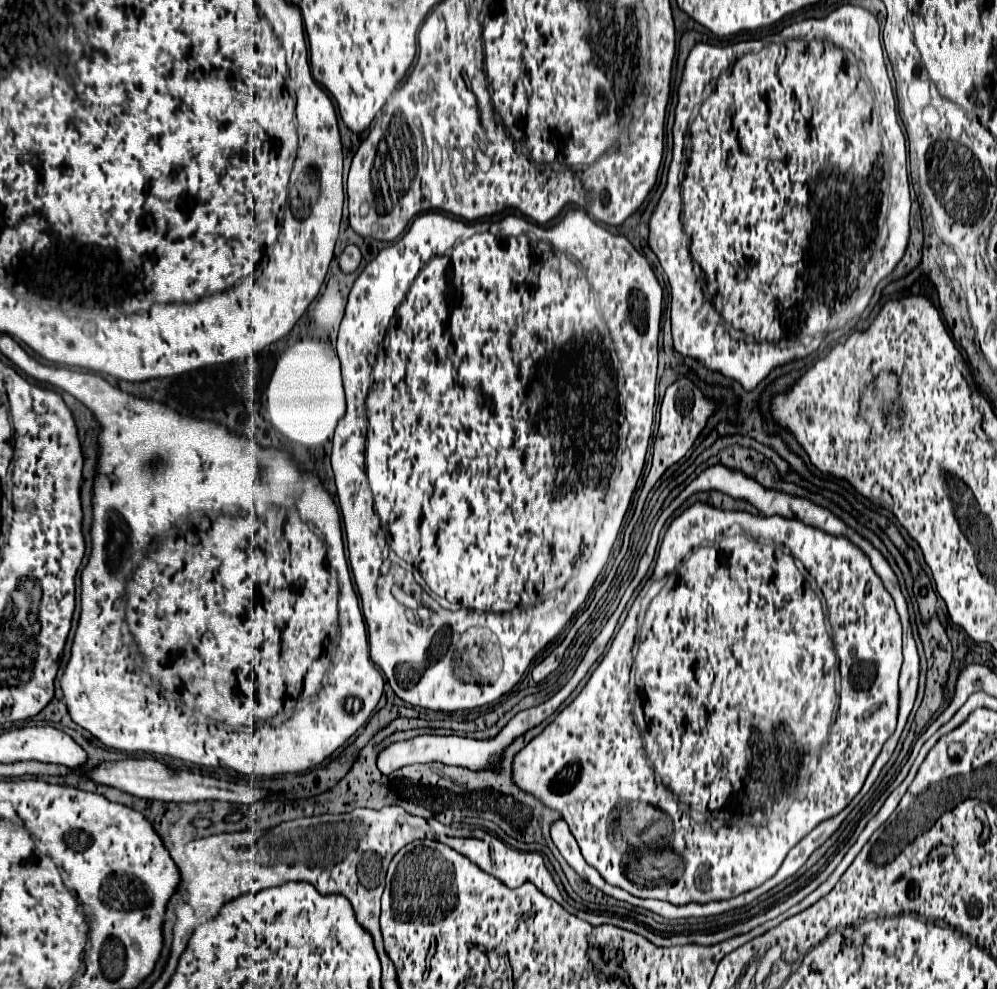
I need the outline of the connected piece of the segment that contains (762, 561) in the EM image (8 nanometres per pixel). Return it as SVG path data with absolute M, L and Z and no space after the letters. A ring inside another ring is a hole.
M698 500L698 502L694 502L694 504L692 504L692 506L688 506L688 508L686 508L686 510L684 510L684 512L682 512L682 514L680 514L680 516L676 516L676 518L674 518L674 520L672 520L672 524L670 524L670 526L668 526L668 530L666 530L666 534L664 534L664 542L662 542L662 546L660 546L660 552L658 552L658 560L656 560L656 568L654 568L654 571L653 571L653 574L652 574L652 576L651 576L651 577L650 577L650 579L649 579L649 580L648 580L648 581L647 581L647 582L646 582L646 583L645 583L645 585L644 585L644 586L643 586L643 588L642 588L642 589L641 589L641 590L640 590L640 592L639 592L639 594L638 594L638 596L637 596L637 598L636 598L636 599L635 599L635 601L634 601L634 603L633 603L633 604L632 604L632 607L631 607L631 609L630 609L630 611L629 611L629 612L628 612L628 615L627 615L627 617L626 617L626 619L625 619L625 621L624 621L624 624L622 624L622 628L620 628L620 630L618 630L618 634L616 634L616 638L614 638L614 640L612 640L612 644L611 644L611 646L610 646L610 650L608 650L608 651L607 651L607 652L606 652L606 653L605 653L605 654L604 654L604 656L603 656L603 659L602 659L602 662L600 662L600 664L598 664L598 668L596 668L596 670L594 670L594 672L592 672L592 676L590 676L590 680L588 680L588 682L586 682L586 686L584 686L584 690L582 690L582 692L580 692L580 694L578 694L578 696L576 696L576 698L574 698L574 700L572 700L572 702L570 702L570 704L568 704L568 706L566 706L566 708L564 708L564 710L562 710L562 712L560 712L560 714L558 714L558 716L556 716L556 718L554 718L554 720L552 720L552 722L550 722L550 724L548 724L548 726L546 726L546 728L544 728L544 730L542 730L542 732L540 732L540 734L538 734L538 736L536 736L536 738L532 738L532 740L530 740L530 742L528 742L528 744L526 744L526 746L524 746L524 748L522 748L522 750L520 750L520 752L518 752L518 754L516 754L516 756L514 756L514 762L512 762L512 782L514 782L514 784L516 784L516 786L518 786L518 788L522 788L522 790L524 790L524 792L526 792L526 794L532 794L532 796L534 796L534 798L536 798L536 800L538 800L538 802L540 802L540 804L544 804L544 806L546 806L546 808L550 808L550 810L556 810L556 812L558 812L558 814L560 814L560 816L562 816L562 820L566 820L566 824L568 824L568 826L570 826L570 832L572 832L572 836L574 836L574 838L576 838L576 842L578 842L578 846L580 846L580 850L582 850L582 856L584 856L584 860L586 860L586 862L588 862L588 864L590 864L590 866L592 866L592 868L596 868L596 870L598 870L598 872L600 872L600 876L602 876L602 878L606 878L606 882L608 882L608 884L614 884L614 886L618 886L618 888L624 888L624 890L626 890L626 892L630 892L630 894L632 894L632 896L638 896L638 898L656 898L656 900L666 900L666 902L672 902L672 904L676 904L676 906L686 906L686 904L690 904L690 902L696 902L696 904L708 904L708 902L716 902L716 900L730 900L730 898L736 898L736 896L740 896L740 894L744 894L744 892L748 892L748 890L752 890L752 888L756 888L756 886L760 886L760 884L764 884L764 882L766 882L766 880L768 880L768 878L772 878L772 876L774 876L774 874L776 874L776 870L778 870L778 868L780 868L780 866L782 866L782 862L784 862L784 858L786 858L786 856L788 856L788 850L792 850L792 846L796 846L796 844L798 844L798 842L800 842L800 840L802 840L802 838L804 838L804 836L806 836L806 834L810 834L810 830L814 830L814 828L816 828L816 826L818 826L818 824L820 824L820 822L824 822L824 820L828 820L828 818L834 818L834 816L836 816L836 814L840 814L840 812L842 812L842 810L844 810L844 808L846 808L846 806L848 806L848 804L850 804L850 802L852 802L852 798L854 798L854 796L856 796L856 794L858 794L858 792L860 792L860 788L862 788L862 786L864 786L864 778L866 778L866 776L868 776L868 770L870 770L870 768L872 768L872 764L874 764L874 760L876 760L876 758L878 758L878 754L880 754L880 750L882 750L882 746L884 746L884 742L886 742L886 740L888 740L888 738L890 738L890 736L892 736L892 734L894 734L894 730L896 730L896 710L898 710L898 696L900 696L900 690L898 690L898 678L900 678L900 668L902 668L902 662L904 662L904 660L902 660L902 626L900 626L900 616L898 616L898 614L896 614L896 606L894 606L894 602L892 602L892 596L890 596L890 594L888 594L888 590L884 590L884 584L882 584L882 580L880 580L880 576L878 576L878 574L876 574L876 572L874 572L874 570L872 570L872 564L870 564L870 558L868 558L868 556L866 556L866 554L864 554L864 552L862 552L862 550L860 550L860 548L858 548L858 546L852 546L852 542L850 542L850 540L848 540L848 538L844 538L844 536L832 536L832 534L826 534L826 532L824 532L824 530L816 530L816 528L814 528L814 526L808 526L808 524L804 524L804 522L800 522L800 520L798 520L798 518L780 518L780 516L762 516L762 514L750 514L750 512L746 512L746 510L722 510L722 508L716 508L716 506L710 506L710 504L706 504L706 502L700 502L700 500ZM796 560L799 560L799 561L800 561L800 562L801 562L801 563L802 563L802 564L804 564L804 566L806 566L806 570L808 570L808 572L810 572L810 574L812 574L812 576L814 576L814 578L816 578L816 582L818 582L818 586L820 586L820 590L822 590L822 594L824 594L824 600L826 600L826 604L828 604L828 610L830 610L830 618L828 618L828 620L830 620L830 630L829 630L829 632L828 632L828 628L826 628L826 616L824 616L824 610L822 610L822 606L820 606L820 598L818 598L818 596L816 596L816 592L814 592L814 590L812 590L812 588L808 588L808 586L806 586L806 580L804 580L804 576L803 576L803 574L802 574L802 572L800 572L800 570L799 570L799 569L798 569L798 567L797 567L797 566L796 566L796 562L795 562L795 561L796 561ZM637 599L638 599L638 600L639 600L639 601L640 601L640 611L639 611L639 614L638 614L638 612L636 612L636 602L635 602L635 601L636 601L636 600L637 600ZM650 804L652 804L652 806L658 806L658 808L660 808L660 810L662 810L662 811L663 811L663 812L666 812L666 814L668 814L668 816L672 816L672 820L674 820L674 826L673 826L673 834L674 834L674 840L672 840L672 842L674 842L674 844L672 844L672 846L670 846L670 852L672 852L672 854L670 854L670 852L668 852L668 850L666 850L666 848L664 848L664 850L662 850L662 852L654 852L654 858L652 858L652 870L644 870L644 874L636 874L636 876L632 876L632 880L630 880L630 878L628 878L628 870L626 870L626 868L624 868L624 862L622 862L622 854L620 854L620 852L618 852L618 850L616 850L616 846L614 846L614 844L612 844L612 842L610 842L610 836L612 836L612 830L614 830L614 822L612 822L612 820L614 820L614 816L612 816L612 812L614 812L614 808L616 808L616 810L650 810L650 808L648 808L648 806L650 806ZM722 819L723 819L723 821L724 821L724 822L725 822L725 824L724 824L724 826L726 826L726 830L728 830L728 832L726 832L726 834L730 834L730 836L726 836L726 840L722 840L722 836L720 836L720 830L718 830L718 832L716 832L716 830L712 830L712 822L713 822L713 820L720 820L720 822L722 822Z

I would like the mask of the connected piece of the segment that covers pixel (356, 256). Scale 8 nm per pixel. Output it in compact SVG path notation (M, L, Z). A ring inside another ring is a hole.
M346 246L344 252L338 256L338 266L344 274L350 274L358 268L362 256L360 256L360 250L356 246Z

